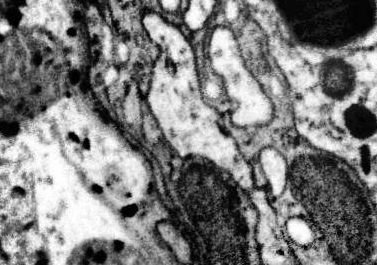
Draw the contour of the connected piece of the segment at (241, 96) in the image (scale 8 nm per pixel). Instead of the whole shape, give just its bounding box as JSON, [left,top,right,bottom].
[208,27,274,129]

